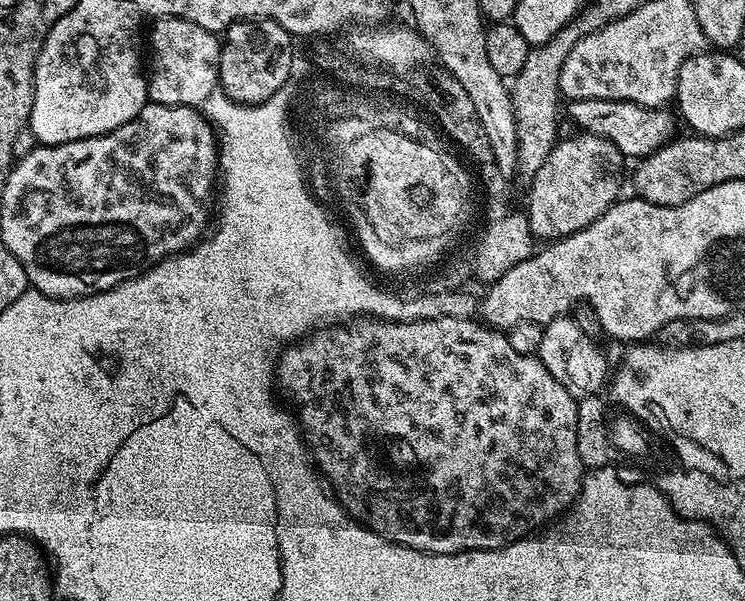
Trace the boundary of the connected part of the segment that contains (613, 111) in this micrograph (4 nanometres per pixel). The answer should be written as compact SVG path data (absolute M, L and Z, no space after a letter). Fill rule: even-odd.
M598 98L571 101L567 105L566 116L580 127L577 129L581 133L614 142L614 146L618 146L618 150L625 158L632 158L632 156L643 158L664 147L673 139L672 131L676 128L677 120L675 115L672 117L664 108L643 108L641 104L625 100L599 100Z

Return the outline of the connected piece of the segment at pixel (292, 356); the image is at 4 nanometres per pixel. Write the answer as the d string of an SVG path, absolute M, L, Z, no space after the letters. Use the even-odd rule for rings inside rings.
M445 316L437 320L360 318L347 326L321 328L303 342L285 347L281 352L280 359L276 361L275 387L282 396L284 391L285 398L293 404L291 407L298 417L311 459L345 512L392 544L430 552L434 556L476 552L480 548L505 548L507 544L531 537L537 530L563 517L580 495L586 469L578 458L577 397L571 396L566 386L562 386L554 374L546 370L539 355L518 354L503 331L489 328L479 319Z

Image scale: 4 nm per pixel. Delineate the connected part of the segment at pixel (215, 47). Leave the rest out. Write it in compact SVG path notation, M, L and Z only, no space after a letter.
M166 16L155 21L152 28L152 64L150 60L150 75L148 76L148 99L154 104L165 104L166 106L182 106L183 108L196 108L203 106L212 97L213 92L217 91L220 82L220 46L221 37L215 32L206 30L189 20L178 19L176 16Z

